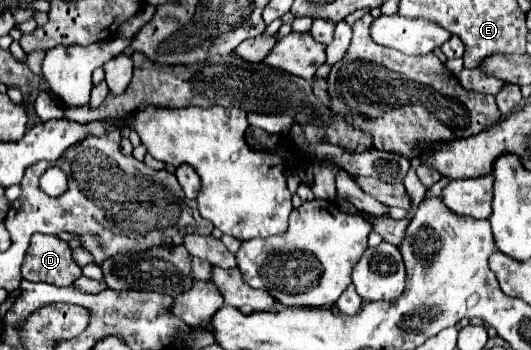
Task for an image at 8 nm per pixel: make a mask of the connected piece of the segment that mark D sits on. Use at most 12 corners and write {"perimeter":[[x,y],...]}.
{"perimeter":[[36,234],[24,258],[30,282],[70,286],[82,276],[72,250]]}

